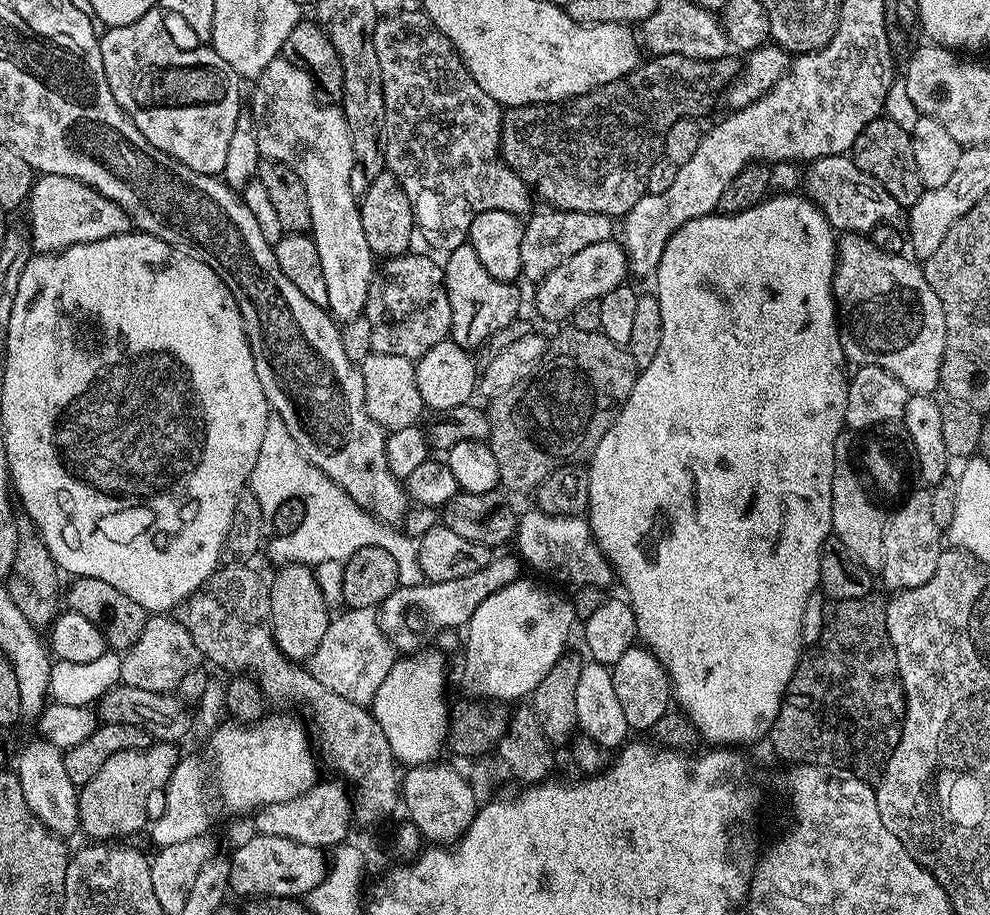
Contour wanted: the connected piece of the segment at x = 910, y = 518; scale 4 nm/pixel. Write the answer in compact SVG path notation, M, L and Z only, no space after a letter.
M920 486L917 492L907 493L908 501L897 510L893 516L889 515L884 521L884 567L882 577L892 590L903 590L922 586L922 582L930 582L934 578L934 570L938 570L938 558L942 551L942 524L936 520L931 506L932 493L927 487Z

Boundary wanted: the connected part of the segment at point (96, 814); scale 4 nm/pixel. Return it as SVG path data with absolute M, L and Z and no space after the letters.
M163 742L149 743L147 748L135 748L134 750L122 750L122 754L114 754L108 759L101 768L98 769L98 774L94 774L94 778L90 778L90 782L86 782L79 789L78 795L78 814L80 815L81 833L92 836L96 842L112 842L115 841L115 836L130 836L138 831L144 823L147 825L148 820L148 799L152 795L159 793L161 790L168 787L168 780L172 777L172 772L176 769L178 763L178 750L176 744L165 744Z

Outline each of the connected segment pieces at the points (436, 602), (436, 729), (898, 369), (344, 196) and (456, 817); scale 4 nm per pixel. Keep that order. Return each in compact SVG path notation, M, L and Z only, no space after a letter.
M517 555L493 557L482 570L475 574L468 574L465 578L451 579L448 582L425 582L416 587L397 587L391 592L378 608L380 625L388 636L388 641L400 653L410 652L416 646L416 632L404 624L404 610L416 608L421 618L436 628L465 627L468 620L473 617L478 606L490 596L519 579L522 569L521 561Z
M420 652L417 656L408 656L405 660L397 659L392 665L390 674L382 686L378 686L378 694L374 694L370 705L372 717L382 726L382 734L386 734L386 742L390 742L390 750L398 758L404 756L420 756L416 758L436 758L443 749L447 739L449 705L444 705L444 656L440 652Z
M849 233L838 244L832 295L836 297L840 344L853 365L878 366L894 374L912 394L932 394L940 388L942 358L946 350L946 314L942 314L942 302L938 302L938 294L930 290L924 269L915 259L904 254L886 254L886 250L878 250L867 235Z
M277 58L270 62L270 66L266 66L266 70L262 70L262 74L255 77L254 84L256 89L252 92L252 105L250 111L252 113L253 122L256 126L256 136L258 150L261 157L265 160L277 160L286 166L290 166L290 170L294 170L294 174L298 174L298 178L302 178L302 186L306 186L306 199L310 201L310 222L312 227L310 235L313 242L318 246L318 258L322 258L322 275L326 278L326 298L328 299L327 311L333 320L337 322L347 322L349 320L357 320L364 315L364 307L366 306L366 298L370 290L370 282L374 275L374 257L370 250L370 242L366 242L366 234L362 230L362 218L360 217L360 209L358 207L358 198L350 190L350 170L354 166L354 150L350 142L350 130L346 126L346 118L343 111L339 107L331 108L328 104L319 104L316 101L316 92L318 93L318 85L312 78L312 73L307 67L301 66L299 63L284 60L288 58Z
M420 762L417 768L412 768L402 776L402 808L408 811L407 819L420 831L421 837L432 846L451 846L459 840L460 835L474 822L478 811L478 801L468 777L463 771L451 768L440 762Z

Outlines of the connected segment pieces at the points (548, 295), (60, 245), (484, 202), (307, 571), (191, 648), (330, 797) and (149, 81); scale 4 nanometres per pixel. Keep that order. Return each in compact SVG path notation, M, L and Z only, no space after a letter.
M611 239L586 246L574 254L574 257L562 262L561 266L551 271L544 280L539 281L536 310L546 320L567 321L583 302L599 300L610 290L625 283L628 273L628 256L619 241Z
M40 174L32 183L32 192L28 195L28 228L26 236L30 248L36 254L61 252L76 244L98 242L102 238L114 238L123 232L133 231L132 219L110 198L98 194L90 186L62 174Z
M401 10L394 13L393 16L377 19L374 30L374 50L378 50L378 66L382 70L382 90L386 106L382 137L384 162L387 171L391 172L393 178L402 186L402 190L406 190L406 198L410 198L412 213L416 215L415 227L418 229L419 239L421 236L430 247L437 248L442 254L449 254L456 247L469 243L468 231L478 214L482 214L486 210L506 210L507 212L524 214L529 211L527 208L531 206L532 200L534 201L534 196L523 178L509 164L504 163L504 158L500 154L502 105L494 98L490 98L490 94L486 94L486 90L482 90L482 86L478 86L478 82L474 82L474 78L460 61L460 55L452 47L451 42L441 34L440 29L432 23L432 19L422 10L408 11Z
M288 564L281 567L277 576L270 580L270 618L272 619L272 637L278 650L287 660L307 661L322 642L330 623L330 609L318 590L316 573L306 564Z
M168 614L149 615L146 626L142 626L142 634L138 634L138 642L134 642L134 646L130 646L120 656L120 683L138 686L138 690L172 694L182 678L198 668L202 657L194 644L194 638L190 638L179 619L172 618Z
M317 782L313 788L306 790L298 798L290 798L290 802L271 804L259 809L254 816L256 819L255 831L261 836L290 838L299 844L325 850L345 843L349 839L350 792L343 783L340 784Z
M159 7L151 8L138 22L126 26L108 28L100 36L102 66L106 70L106 82L110 82L110 94L122 106L122 110L142 130L146 142L162 150L170 158L198 170L198 174L219 177L226 166L226 150L233 137L234 126L242 111L240 105L241 77L236 75L211 46L179 48L174 37L164 25L166 16Z

